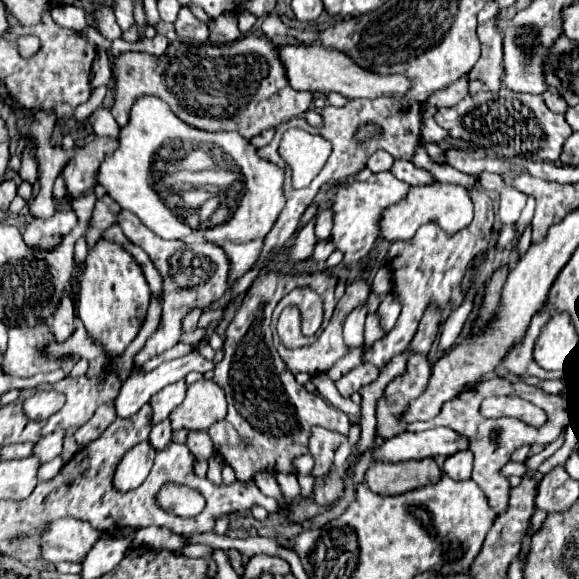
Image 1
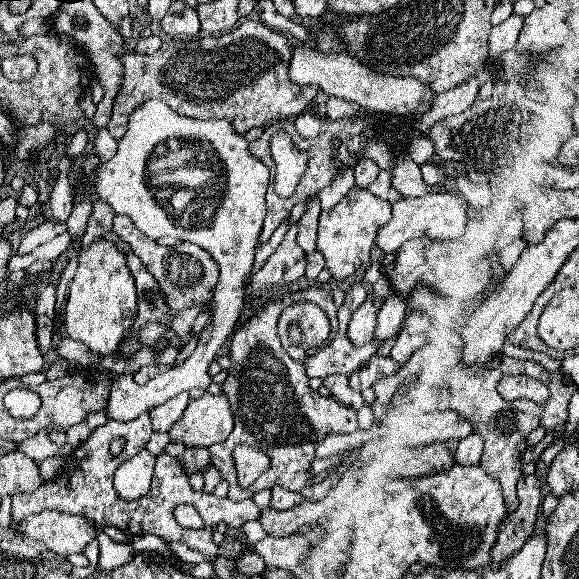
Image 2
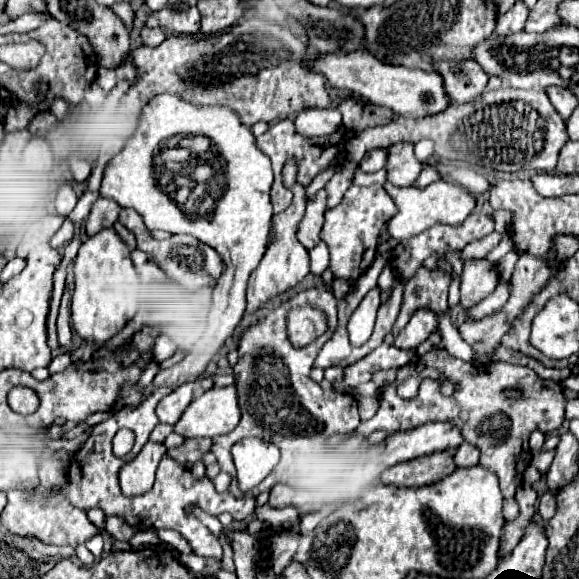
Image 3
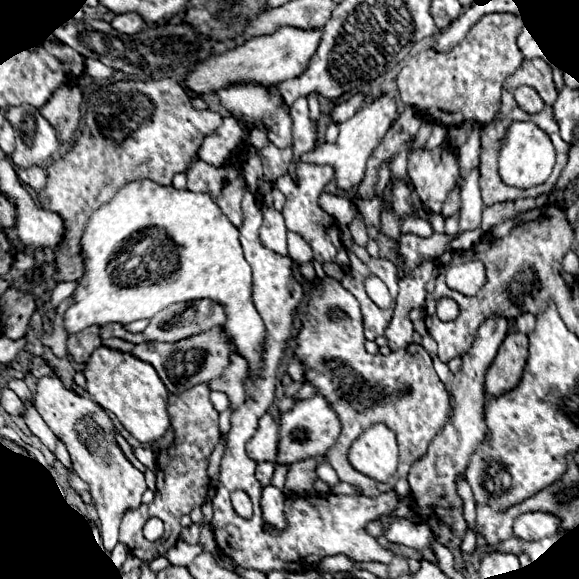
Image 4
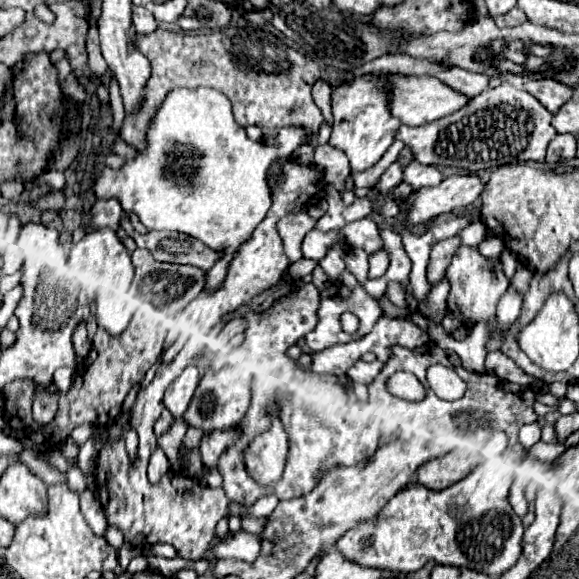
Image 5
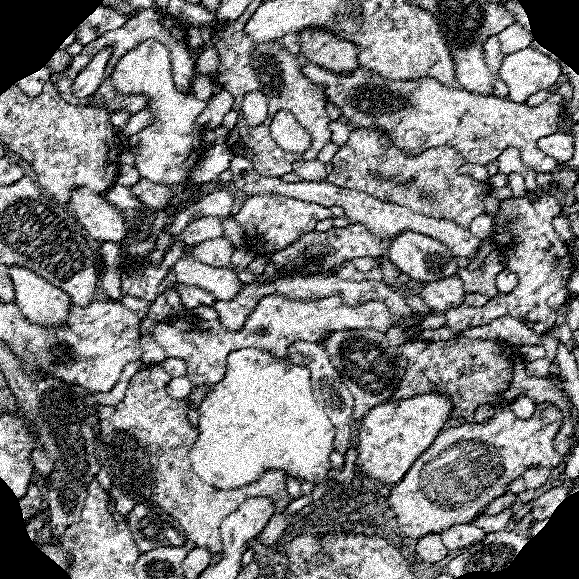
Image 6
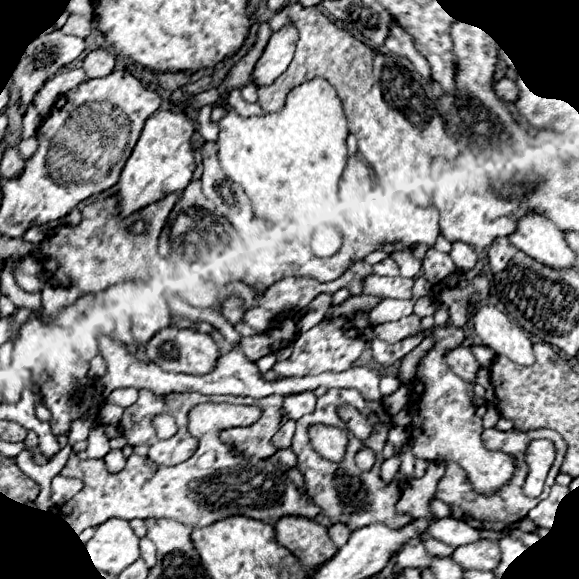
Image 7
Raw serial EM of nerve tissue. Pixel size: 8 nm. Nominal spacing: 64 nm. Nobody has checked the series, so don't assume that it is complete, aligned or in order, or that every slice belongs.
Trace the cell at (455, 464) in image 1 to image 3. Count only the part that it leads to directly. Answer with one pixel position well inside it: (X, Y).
(467, 456)

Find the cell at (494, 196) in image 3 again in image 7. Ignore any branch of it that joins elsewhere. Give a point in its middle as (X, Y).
(553, 397)

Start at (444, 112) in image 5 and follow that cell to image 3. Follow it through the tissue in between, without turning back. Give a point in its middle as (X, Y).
(410, 93)

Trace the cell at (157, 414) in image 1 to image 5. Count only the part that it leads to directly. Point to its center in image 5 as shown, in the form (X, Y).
(177, 398)

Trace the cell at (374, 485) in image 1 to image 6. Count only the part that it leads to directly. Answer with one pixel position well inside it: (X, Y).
(321, 46)

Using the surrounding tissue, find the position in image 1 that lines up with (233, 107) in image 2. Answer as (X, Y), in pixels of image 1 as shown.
(242, 115)

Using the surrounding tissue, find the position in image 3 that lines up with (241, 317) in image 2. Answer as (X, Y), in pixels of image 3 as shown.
(244, 311)

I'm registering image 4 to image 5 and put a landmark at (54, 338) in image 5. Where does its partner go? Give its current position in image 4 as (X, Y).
(122, 475)

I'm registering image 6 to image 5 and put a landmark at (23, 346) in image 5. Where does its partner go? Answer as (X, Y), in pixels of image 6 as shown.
(525, 464)

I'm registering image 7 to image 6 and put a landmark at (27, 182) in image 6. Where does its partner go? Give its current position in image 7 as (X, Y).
(571, 353)

